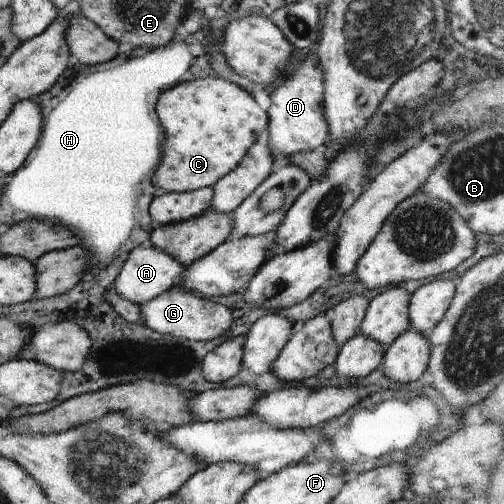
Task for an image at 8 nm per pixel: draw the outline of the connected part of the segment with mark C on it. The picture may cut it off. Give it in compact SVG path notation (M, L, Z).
M218 77L178 83L155 95L152 108L164 131L164 142L162 158L151 182L167 193L213 187L238 166L248 148L267 130L269 118L249 92Z

